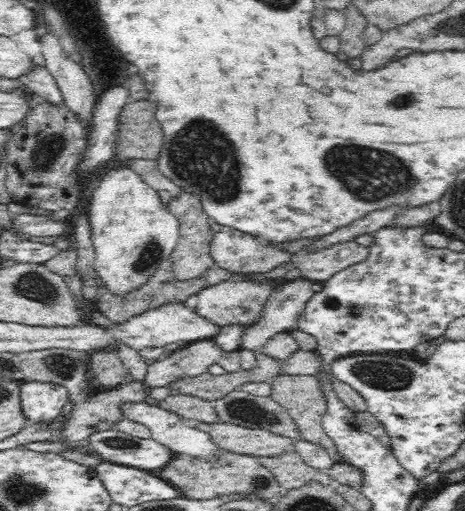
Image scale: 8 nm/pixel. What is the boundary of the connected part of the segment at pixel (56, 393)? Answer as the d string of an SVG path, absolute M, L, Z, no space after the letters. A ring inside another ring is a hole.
M30 380L20 383L20 399L30 422L49 422L74 401L62 384Z

